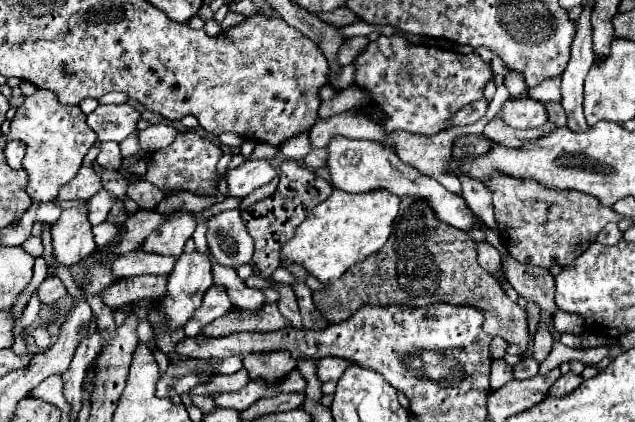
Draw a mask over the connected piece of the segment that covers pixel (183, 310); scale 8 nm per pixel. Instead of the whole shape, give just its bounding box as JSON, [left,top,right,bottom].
[160,253,212,329]

